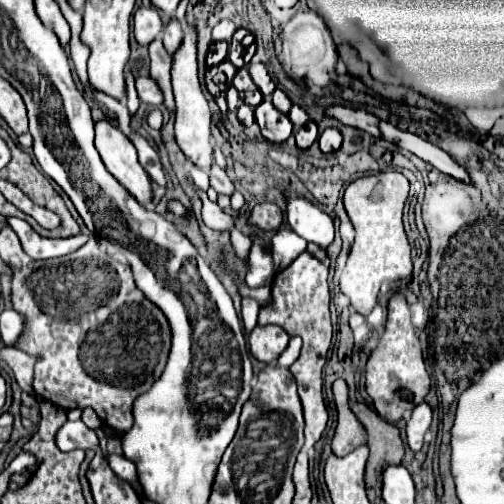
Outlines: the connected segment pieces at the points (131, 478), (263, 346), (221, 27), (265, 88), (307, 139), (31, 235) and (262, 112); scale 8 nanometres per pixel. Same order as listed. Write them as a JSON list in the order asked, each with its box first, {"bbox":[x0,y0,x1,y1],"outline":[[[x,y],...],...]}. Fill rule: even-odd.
[{"bbox":[107,453,141,493],"outline":[[[111,453],[111,455],[107,457],[107,461],[109,461],[109,467],[111,467],[111,469],[121,477],[121,479],[129,481],[137,493],[141,491],[141,487],[137,485],[137,471],[135,471],[135,465],[133,465],[129,459]]]},{"bbox":[249,325,289,363],"outline":[[[257,325],[249,335],[249,351],[261,363],[275,363],[287,343],[289,335],[279,325]]]},{"bbox":[213,19,237,41],"outline":[[[223,19],[213,27],[213,39],[215,41],[231,41],[235,31],[237,31],[237,25],[229,19]]]},{"bbox":[249,63,275,97],"outline":[[[257,63],[257,65],[249,65],[249,73],[255,81],[255,85],[259,87],[259,91],[269,97],[273,91],[275,91],[275,83],[273,83],[273,77],[269,75],[267,67],[263,63]]]},{"bbox":[295,121,317,149],"outline":[[[309,121],[307,125],[303,125],[303,127],[297,131],[295,139],[297,139],[297,147],[299,147],[299,149],[309,149],[309,147],[313,145],[313,141],[317,139],[317,125],[315,125],[313,121]]]},{"bbox":[7,217,89,259],"outline":[[[7,217],[7,223],[19,235],[21,245],[31,259],[49,259],[49,257],[69,255],[69,253],[77,251],[81,245],[85,245],[89,239],[87,235],[75,235],[75,237],[67,237],[67,239],[45,239],[45,237],[37,235],[31,229],[31,225],[25,223],[23,219]]]},{"bbox":[255,99,293,143],"outline":[[[263,99],[263,103],[255,109],[255,119],[267,141],[281,143],[293,133],[293,123],[287,115],[273,107],[271,99]]]}]

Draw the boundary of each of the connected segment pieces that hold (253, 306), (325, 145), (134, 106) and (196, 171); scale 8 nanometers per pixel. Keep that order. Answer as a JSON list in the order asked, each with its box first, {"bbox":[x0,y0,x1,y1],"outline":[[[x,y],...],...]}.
[{"bbox":[241,297,259,333],"outline":[[[245,297],[241,301],[241,321],[247,333],[257,325],[257,313],[259,313],[259,303],[253,297]]]},{"bbox":[319,129,343,153],"outline":[[[325,129],[321,133],[321,137],[319,137],[319,145],[321,145],[323,153],[337,151],[341,147],[341,141],[343,141],[343,137],[341,137],[341,133],[337,129]]]},{"bbox":[127,73,139,117],"outline":[[[127,73],[127,107],[129,107],[129,113],[131,117],[137,113],[139,109],[139,97],[137,97],[137,91],[135,91],[135,79],[131,73]]]},{"bbox":[190,165,210,191],"outline":[[[190,165],[190,176],[195,185],[202,191],[207,191],[210,187],[209,177],[203,169]]]}]

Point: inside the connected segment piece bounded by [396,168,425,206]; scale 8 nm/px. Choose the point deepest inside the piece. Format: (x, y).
(415, 186)

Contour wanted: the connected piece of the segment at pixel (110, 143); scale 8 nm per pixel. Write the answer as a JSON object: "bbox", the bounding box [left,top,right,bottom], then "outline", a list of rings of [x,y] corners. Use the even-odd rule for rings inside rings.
{"bbox":[95,121,153,205],"outline":[[[99,121],[95,125],[95,147],[111,175],[141,203],[149,205],[153,201],[151,179],[137,159],[133,143],[111,125],[111,121]]]}

